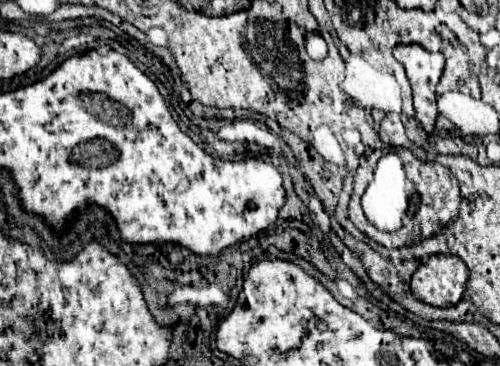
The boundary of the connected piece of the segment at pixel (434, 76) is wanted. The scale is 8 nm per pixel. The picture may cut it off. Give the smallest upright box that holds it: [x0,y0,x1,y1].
[393,45,445,133]

